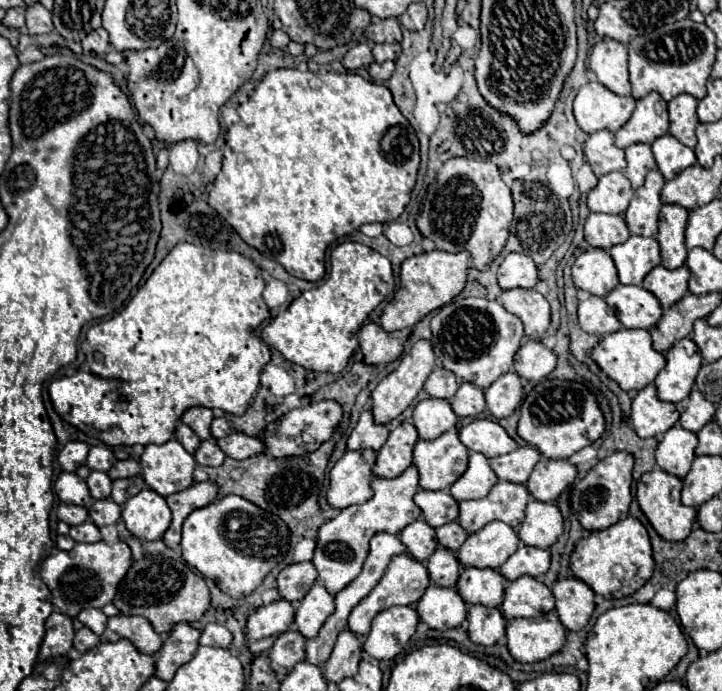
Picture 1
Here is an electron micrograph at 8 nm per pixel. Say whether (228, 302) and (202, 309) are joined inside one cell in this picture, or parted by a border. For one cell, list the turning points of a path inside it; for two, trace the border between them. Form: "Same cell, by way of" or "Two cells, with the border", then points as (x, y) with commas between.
Same cell, by way of (215, 304)

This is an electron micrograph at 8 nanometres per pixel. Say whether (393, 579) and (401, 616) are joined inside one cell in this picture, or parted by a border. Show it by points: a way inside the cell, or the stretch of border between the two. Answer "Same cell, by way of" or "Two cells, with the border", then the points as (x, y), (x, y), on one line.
Two cells, with the border (362, 637), (368, 636), (372, 628), (372, 621), (380, 611), (393, 606), (415, 606)

